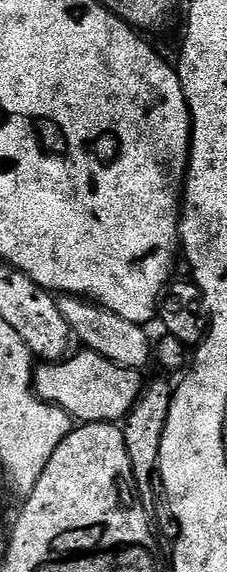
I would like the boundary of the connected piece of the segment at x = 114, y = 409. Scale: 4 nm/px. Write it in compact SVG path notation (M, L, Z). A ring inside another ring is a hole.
M75 352L61 361L39 364L34 371L34 392L40 400L60 407L75 422L121 422L142 396L143 374L137 369L112 363L99 353L81 352Z

